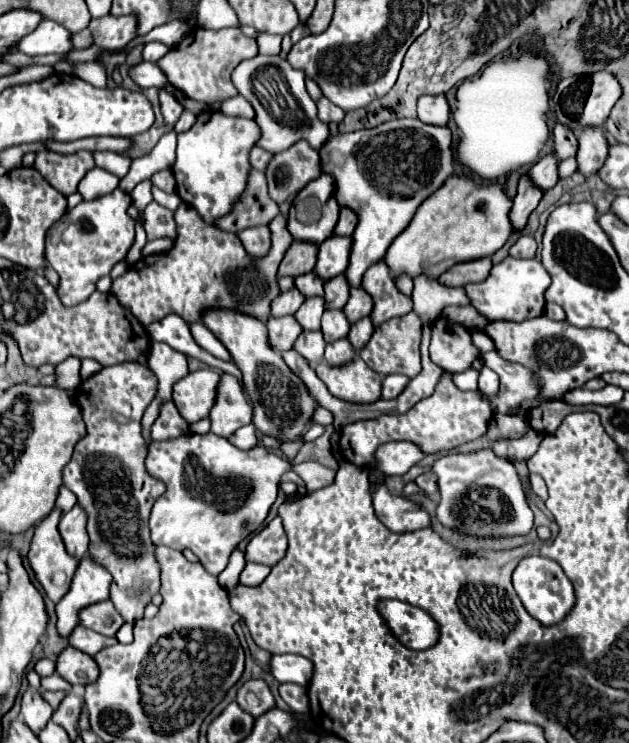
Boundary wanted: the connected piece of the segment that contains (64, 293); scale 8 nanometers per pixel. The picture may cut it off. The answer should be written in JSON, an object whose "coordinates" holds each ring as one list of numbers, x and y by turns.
{"coordinates":[[121,188,111,194,99,196,95,200,83,200,73,210,67,210,47,232,47,262,59,274,59,298,63,304,79,304,95,292,99,278,107,276,111,268,121,262,133,240,135,240,135,220,127,214,131,198]]}

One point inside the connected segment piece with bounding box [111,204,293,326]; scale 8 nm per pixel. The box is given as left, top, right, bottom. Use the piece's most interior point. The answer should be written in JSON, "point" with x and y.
{"point":[207,268]}

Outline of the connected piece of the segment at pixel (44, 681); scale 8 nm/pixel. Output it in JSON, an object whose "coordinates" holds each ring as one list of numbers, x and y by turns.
{"coordinates":[[53,674,53,676,41,678,41,688,49,691,69,692,72,686,67,680,63,680,59,674]]}

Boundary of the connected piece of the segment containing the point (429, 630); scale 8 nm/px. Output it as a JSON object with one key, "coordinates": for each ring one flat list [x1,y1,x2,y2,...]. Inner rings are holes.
{"coordinates":[[383,600,379,602,379,612,383,612,397,640,411,650,427,650,439,640,439,624,423,608,399,600]]}

